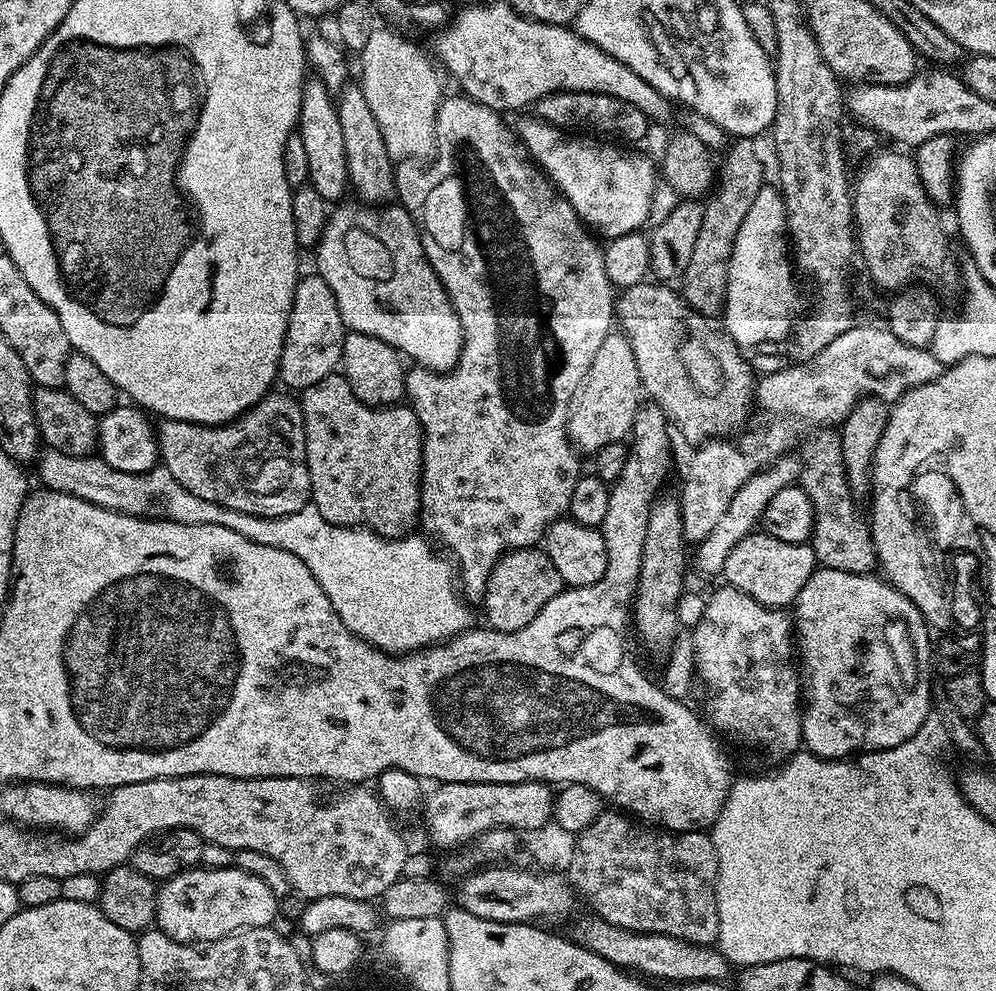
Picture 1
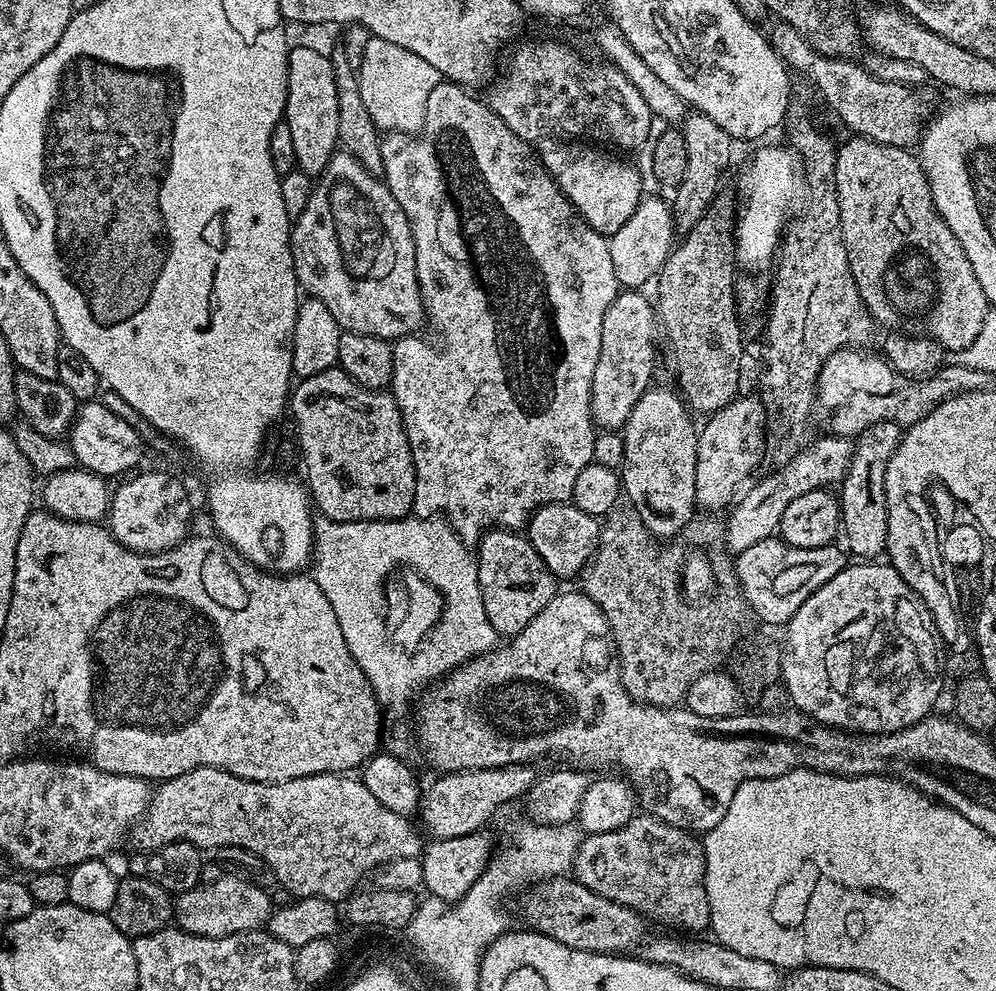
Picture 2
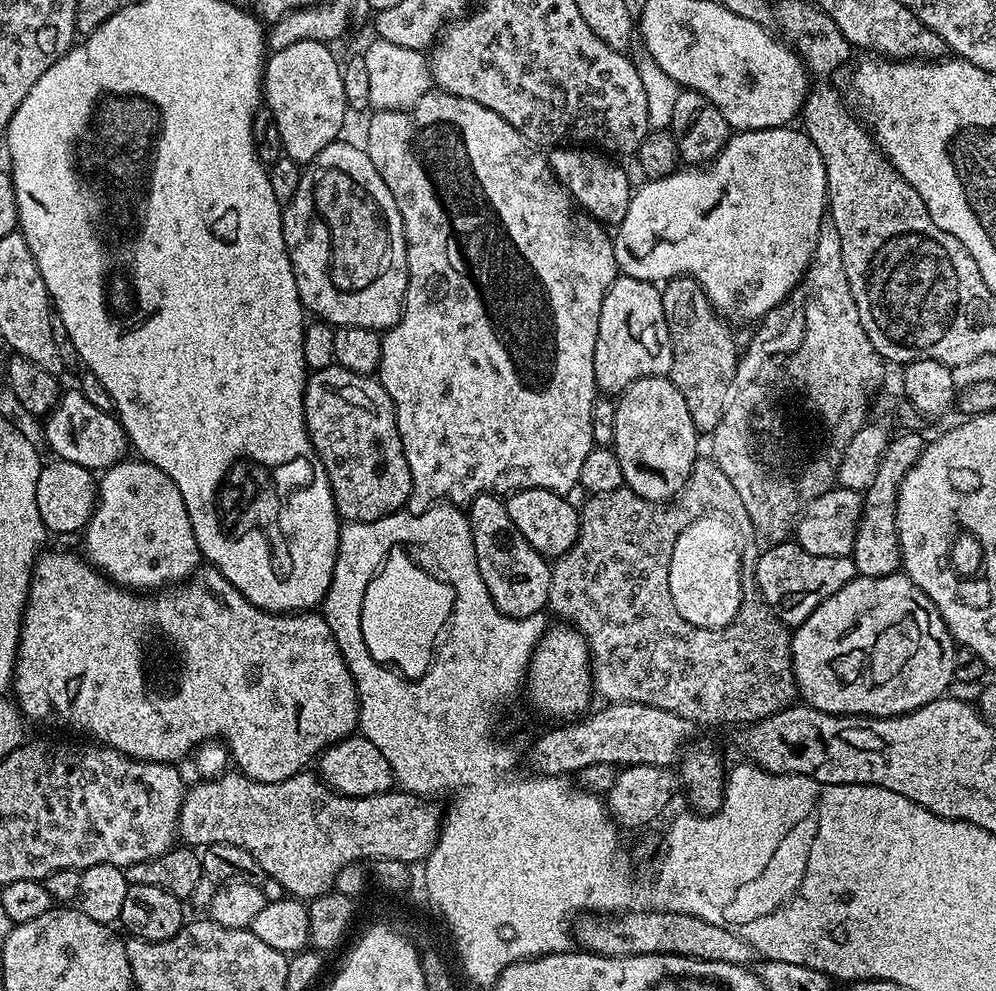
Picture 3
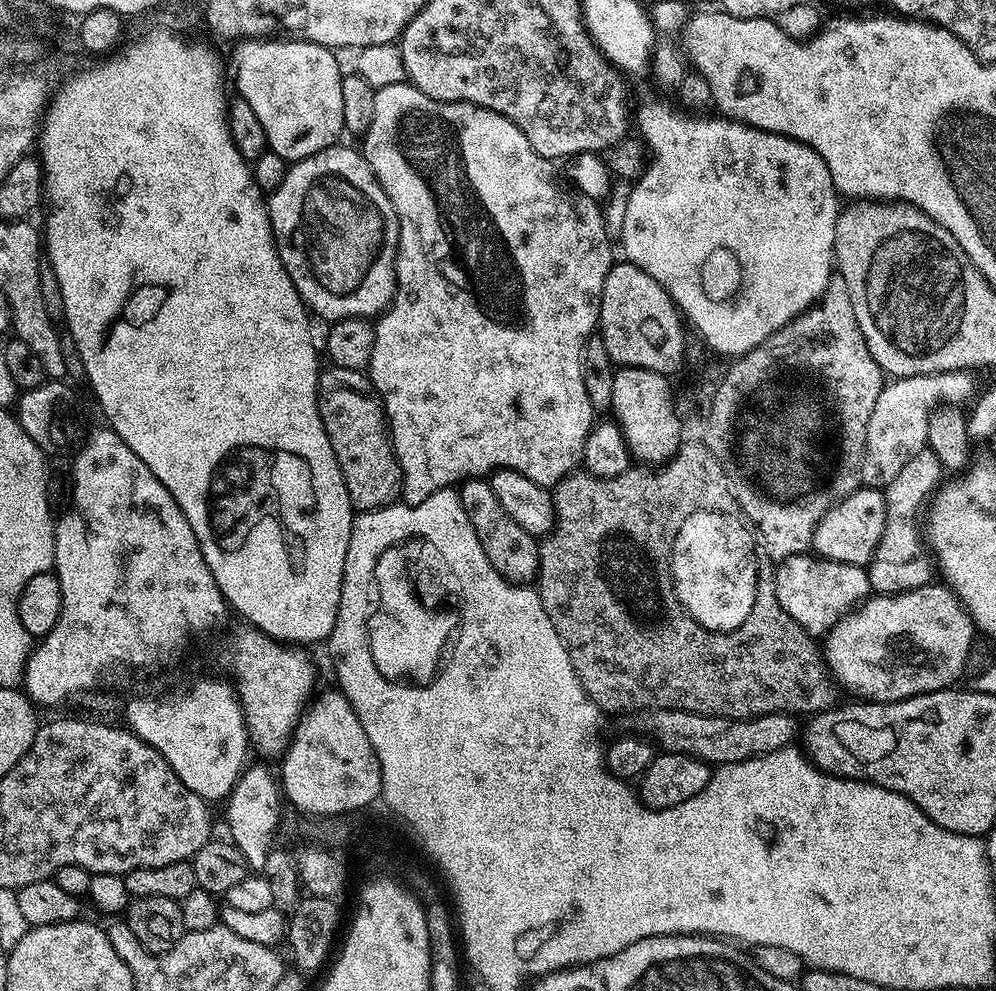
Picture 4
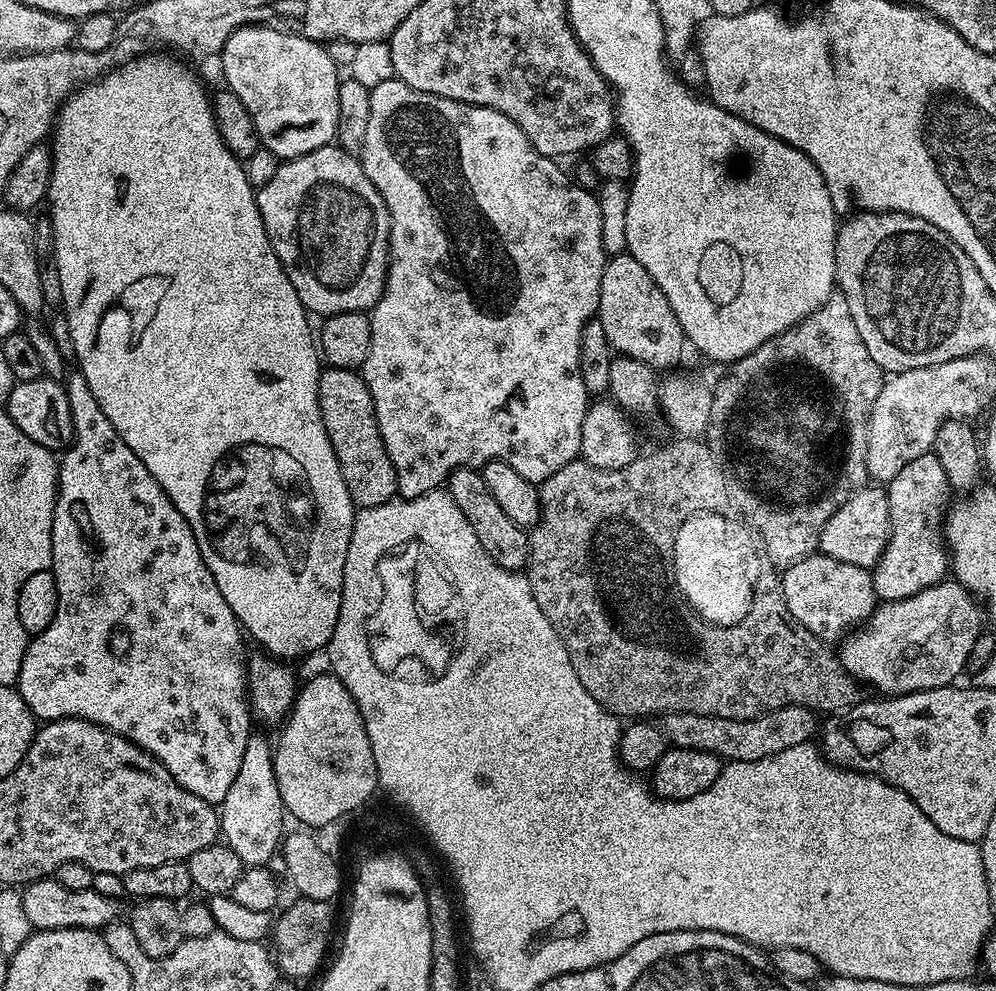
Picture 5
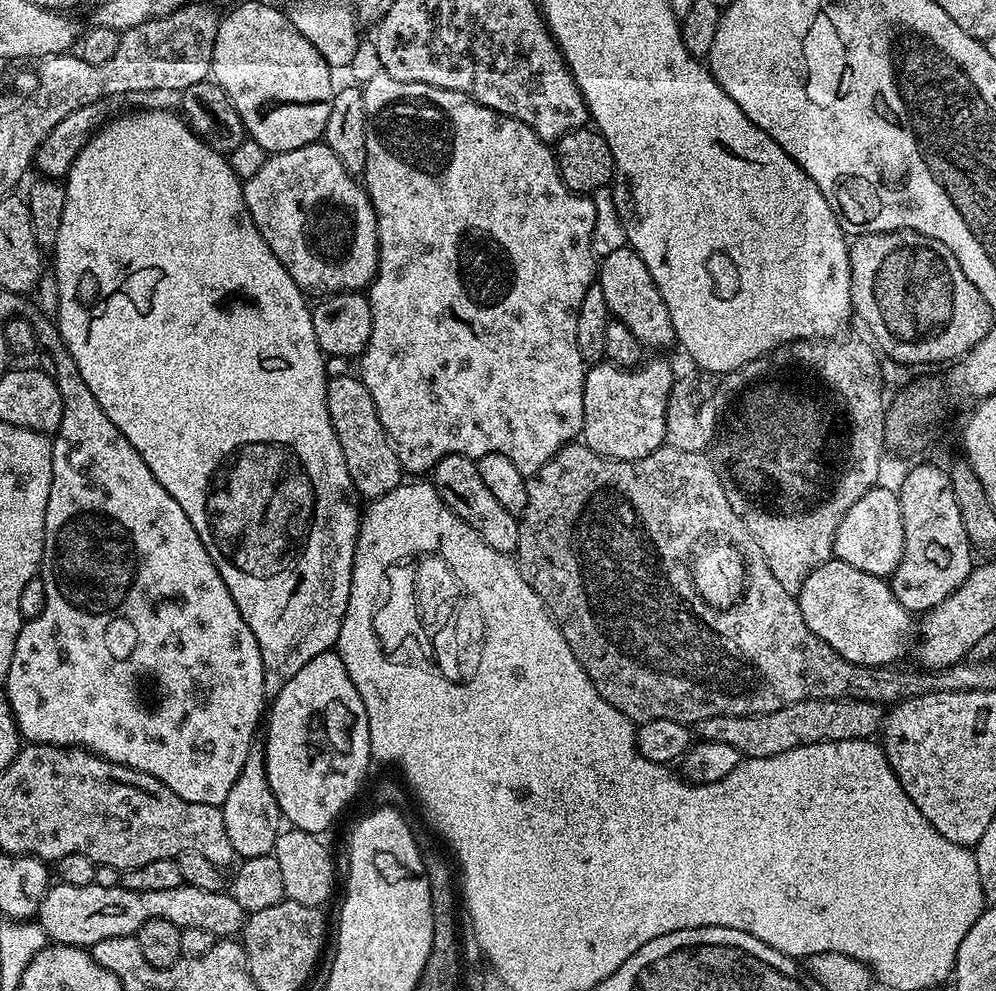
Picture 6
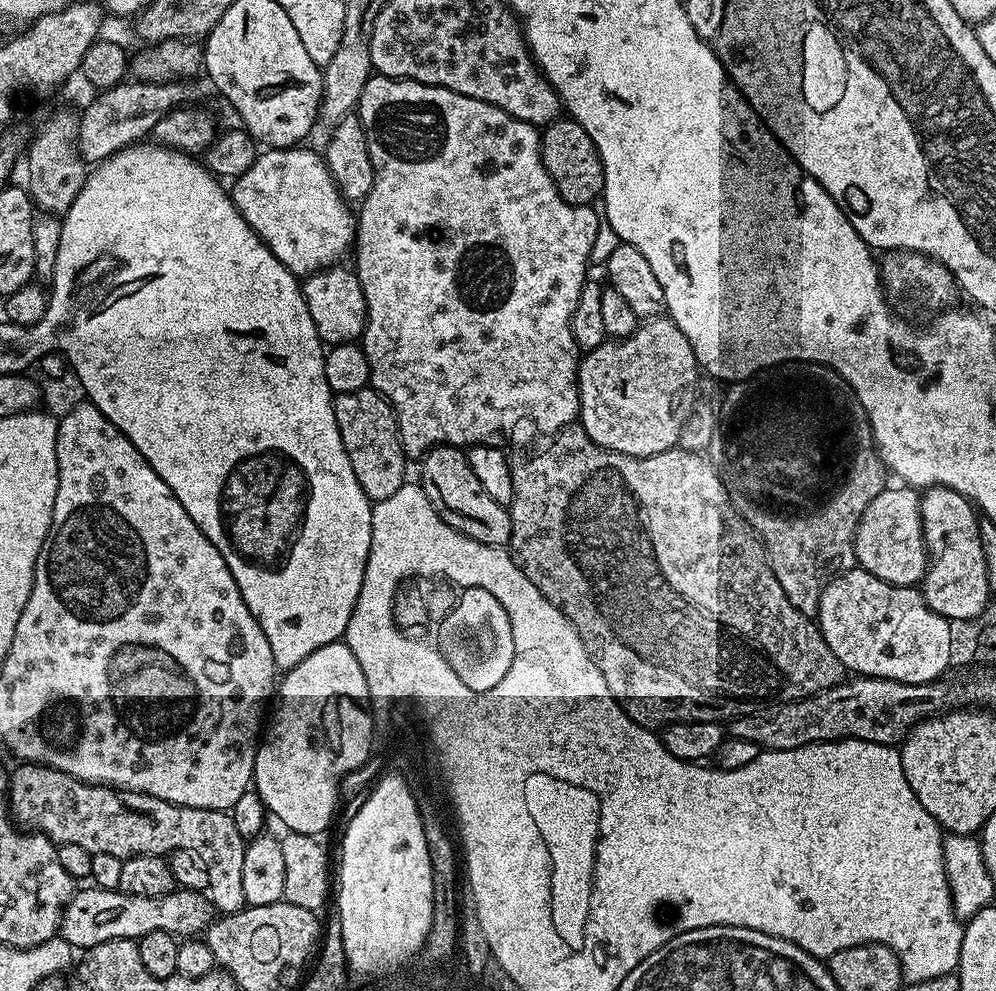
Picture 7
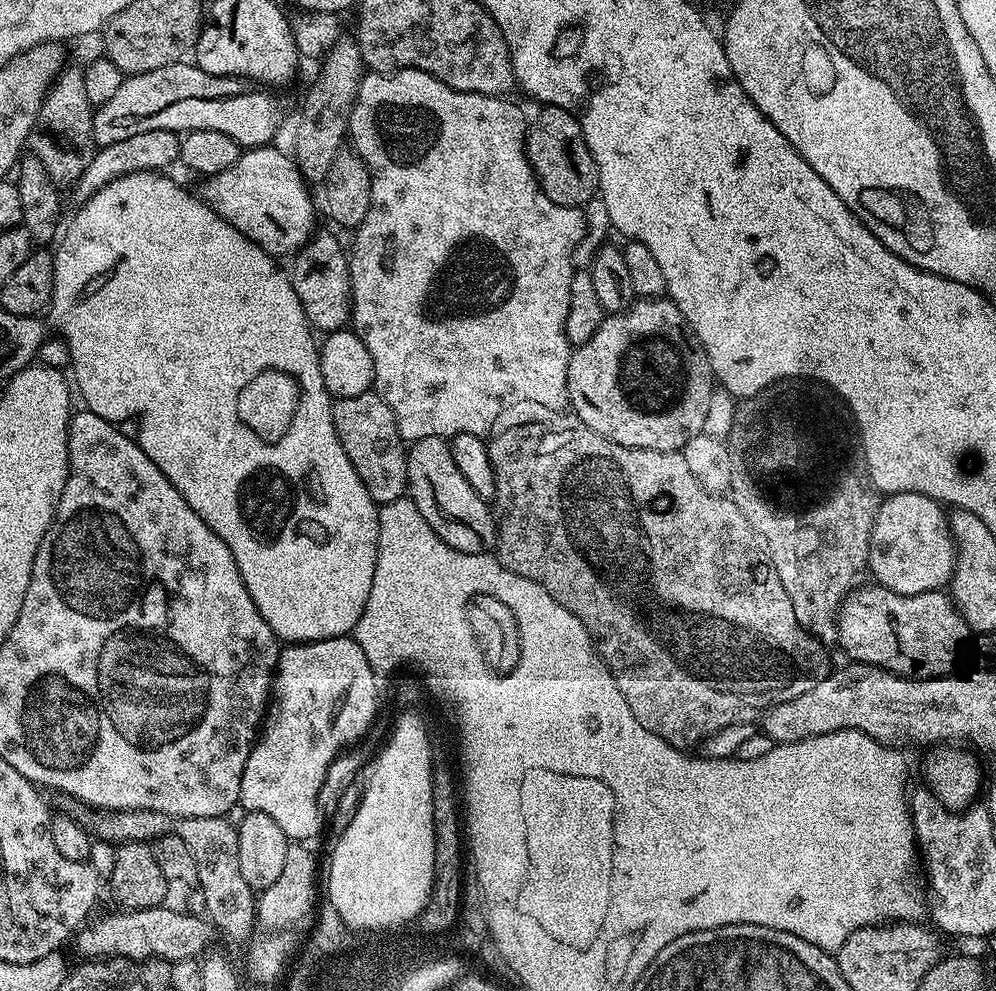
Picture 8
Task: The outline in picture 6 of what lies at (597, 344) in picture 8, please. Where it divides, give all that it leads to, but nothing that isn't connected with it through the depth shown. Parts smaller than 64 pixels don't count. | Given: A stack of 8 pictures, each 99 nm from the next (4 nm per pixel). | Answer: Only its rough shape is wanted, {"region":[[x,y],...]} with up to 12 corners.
{"region":[[664,360],[584,373],[583,443],[615,460],[665,447]]}

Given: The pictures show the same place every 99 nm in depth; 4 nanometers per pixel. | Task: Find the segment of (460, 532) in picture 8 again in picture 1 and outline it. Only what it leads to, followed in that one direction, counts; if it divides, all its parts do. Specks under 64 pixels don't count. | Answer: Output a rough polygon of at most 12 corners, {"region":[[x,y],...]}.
{"region":[[543,547],[505,552],[487,627],[522,630],[566,585]]}

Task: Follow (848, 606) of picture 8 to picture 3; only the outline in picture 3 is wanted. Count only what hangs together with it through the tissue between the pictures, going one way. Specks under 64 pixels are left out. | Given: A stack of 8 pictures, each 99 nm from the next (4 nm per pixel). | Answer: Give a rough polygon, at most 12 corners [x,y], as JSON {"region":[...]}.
{"region":[[795,542],[757,555],[764,601],[789,626],[858,575]]}

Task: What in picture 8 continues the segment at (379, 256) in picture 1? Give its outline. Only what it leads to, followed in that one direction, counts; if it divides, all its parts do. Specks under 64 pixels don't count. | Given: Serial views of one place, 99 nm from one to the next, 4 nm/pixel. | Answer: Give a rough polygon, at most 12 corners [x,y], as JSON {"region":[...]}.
{"region":[[241,151],[204,203],[273,258],[317,227],[287,151]]}

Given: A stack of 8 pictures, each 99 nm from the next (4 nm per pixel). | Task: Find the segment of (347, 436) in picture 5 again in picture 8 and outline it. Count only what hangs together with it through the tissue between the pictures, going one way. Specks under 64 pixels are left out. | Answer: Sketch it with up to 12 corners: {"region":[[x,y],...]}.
{"region":[[333,399],[338,442],[377,506],[408,486],[394,410]]}

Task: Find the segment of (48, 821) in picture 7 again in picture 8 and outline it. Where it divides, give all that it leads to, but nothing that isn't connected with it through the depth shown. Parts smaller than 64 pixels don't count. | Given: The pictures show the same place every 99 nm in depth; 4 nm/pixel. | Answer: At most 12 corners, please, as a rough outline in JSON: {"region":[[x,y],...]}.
{"region":[[88,810],[82,823],[117,846],[169,833],[198,862],[217,933],[247,941],[258,896],[238,866],[228,816]]}

